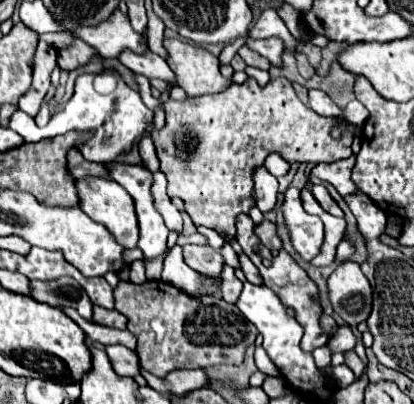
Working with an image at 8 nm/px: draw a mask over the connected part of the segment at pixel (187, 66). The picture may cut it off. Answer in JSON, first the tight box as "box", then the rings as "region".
{"box":[163,39,231,95],"region":[[[163,39],[167,49],[167,65],[173,69],[177,81],[167,81],[169,89],[181,87],[187,95],[207,95],[219,93],[231,85],[231,79],[225,79],[219,73],[219,59],[207,49],[179,41]]]}

